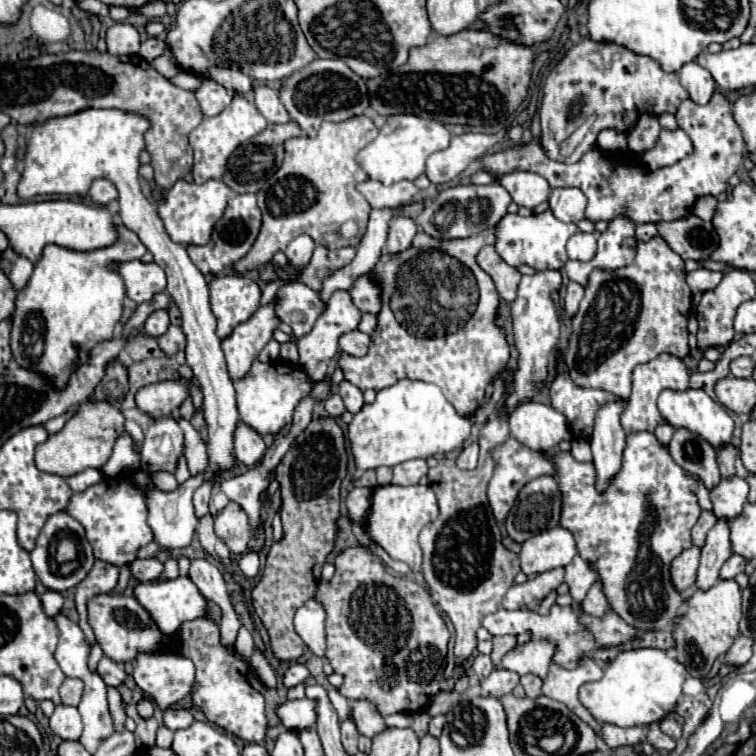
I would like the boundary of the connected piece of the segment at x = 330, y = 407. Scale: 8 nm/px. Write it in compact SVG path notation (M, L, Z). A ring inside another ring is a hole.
M332 393L328 399L326 399L326 411L328 411L328 415L330 417L340 417L344 411L346 411L346 407L344 407L344 403L342 403L342 399L340 399L340 395L338 393Z

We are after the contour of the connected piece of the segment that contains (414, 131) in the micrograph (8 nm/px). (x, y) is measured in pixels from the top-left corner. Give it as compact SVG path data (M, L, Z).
M390 115L386 117L380 135L368 143L356 157L360 167L366 171L370 179L376 179L384 185L392 185L400 179L416 179L426 171L426 159L446 149L450 143L450 133L442 123L432 119L420 119L416 115Z

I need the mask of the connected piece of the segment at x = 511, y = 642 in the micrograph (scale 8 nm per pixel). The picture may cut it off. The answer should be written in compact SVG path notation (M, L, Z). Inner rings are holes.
M506 635L506 637L494 637L492 643L494 643L494 649L490 653L490 659L492 659L494 665L498 665L502 661L502 657L516 645L516 637L510 637L510 635Z

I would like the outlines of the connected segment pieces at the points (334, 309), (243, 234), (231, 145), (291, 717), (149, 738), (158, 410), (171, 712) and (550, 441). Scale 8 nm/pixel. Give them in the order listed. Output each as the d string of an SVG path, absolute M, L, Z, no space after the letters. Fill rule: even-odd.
M336 291L328 299L328 307L326 307L324 315L316 321L312 331L308 335L304 335L302 339L298 339L298 349L300 349L300 361L298 363L300 363L300 367L304 367L304 371L314 381L322 381L326 377L328 363L338 353L338 339L340 339L340 335L354 331L360 325L360 321L362 321L362 311L354 305L350 293L348 291Z
M236 195L228 201L224 217L216 223L212 231L212 239L208 245L188 245L188 255L192 263L204 273L204 275L218 275L226 267L234 265L238 259L242 259L252 243L256 241L260 231L260 209L256 205L256 195Z
M234 95L232 103L216 117L204 117L202 123L192 129L190 133L190 145L194 149L194 183L206 183L208 179L222 179L226 173L228 157L234 153L238 145L242 145L246 139L258 135L266 129L266 119L260 115L260 111L242 95Z
M296 699L296 701L286 701L286 703L278 705L276 713L286 729L298 733L316 723L314 707L316 707L316 703L312 703L312 699Z
M126 705L126 715L132 717L136 721L136 745L140 749L146 749L146 747L154 747L156 745L156 729L158 729L158 723L154 717L142 717L138 713L138 709L134 705Z
M178 377L178 379L146 385L136 393L136 405L154 417L168 417L190 395L192 381L196 379Z
M166 709L164 711L164 725L172 731L186 729L194 723L194 717L188 709Z
M526 401L510 413L510 433L534 451L550 451L560 441L572 439L568 419L552 405Z

